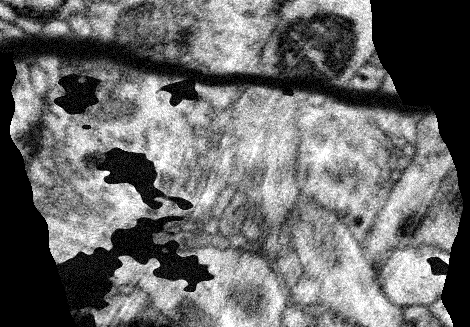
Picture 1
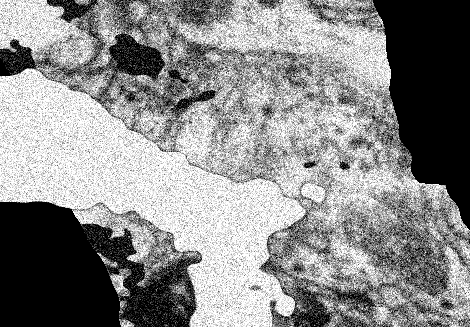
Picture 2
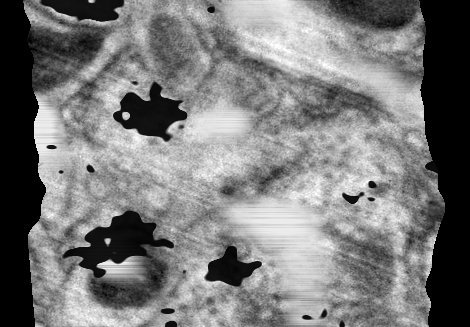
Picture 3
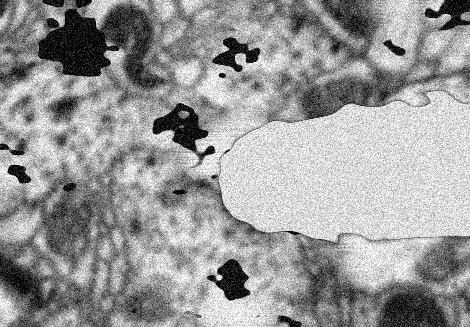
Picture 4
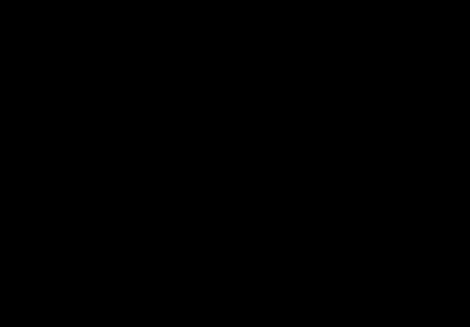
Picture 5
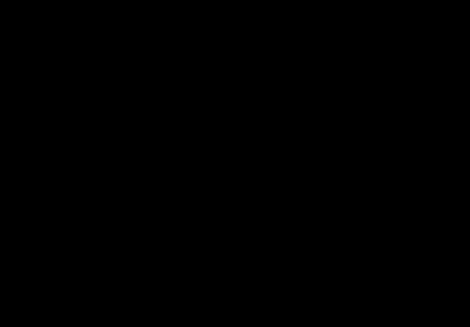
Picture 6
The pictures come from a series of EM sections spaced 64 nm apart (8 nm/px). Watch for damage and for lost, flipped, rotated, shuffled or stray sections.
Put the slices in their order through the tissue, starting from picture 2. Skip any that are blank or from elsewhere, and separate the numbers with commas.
2, 1, 3, 4

